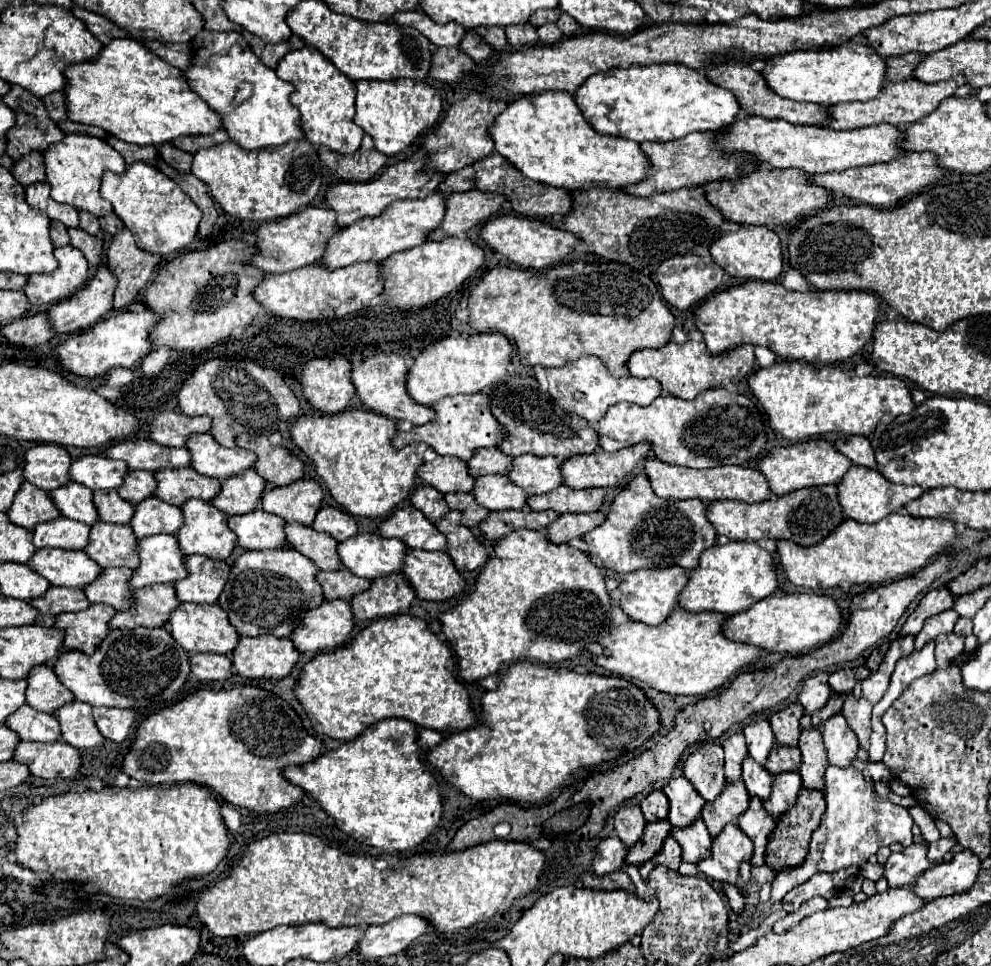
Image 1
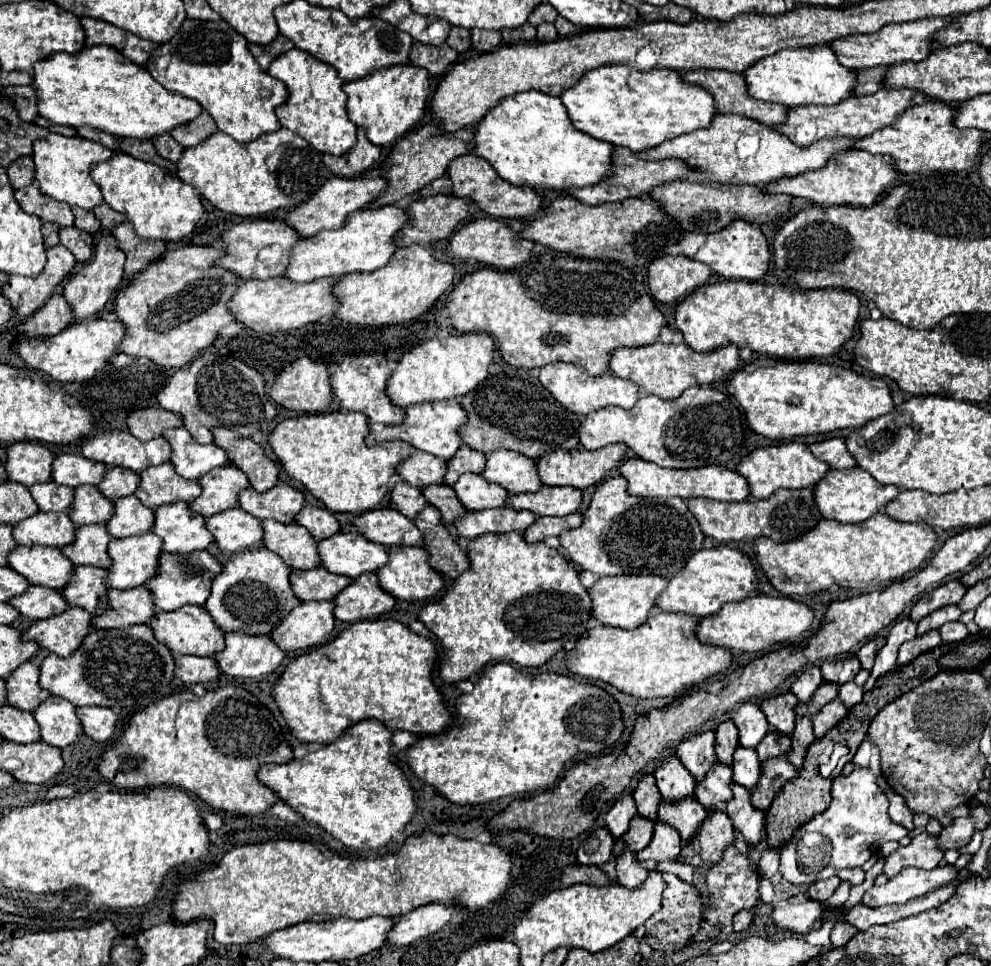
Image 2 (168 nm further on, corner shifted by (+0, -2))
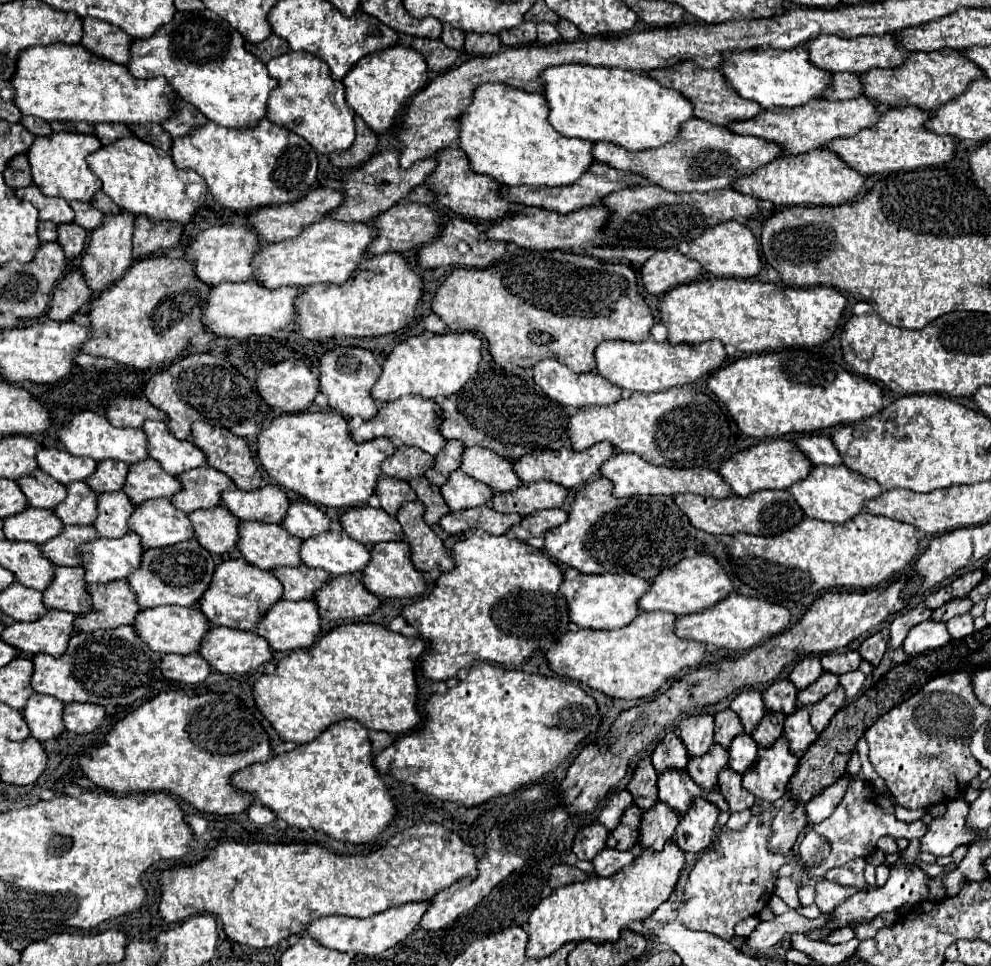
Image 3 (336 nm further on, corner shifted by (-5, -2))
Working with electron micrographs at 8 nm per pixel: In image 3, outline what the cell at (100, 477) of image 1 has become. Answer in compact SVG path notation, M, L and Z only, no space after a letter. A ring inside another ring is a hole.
M42 448L38 452L40 470L50 474L60 484L70 484L76 480L90 478L96 470L96 464L98 462L92 458L78 458L66 450L58 450L58 448ZM60 478L64 478L64 480L60 480Z

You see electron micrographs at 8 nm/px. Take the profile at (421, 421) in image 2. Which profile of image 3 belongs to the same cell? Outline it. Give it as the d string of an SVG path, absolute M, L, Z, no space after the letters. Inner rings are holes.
M402 396L394 402L384 404L376 418L364 422L360 428L354 428L352 438L356 442L366 442L366 440L384 436L384 438L394 440L394 444L416 446L416 448L422 448L424 452L436 456L436 452L442 452L442 448L446 444L446 438L440 432L440 424L442 424L442 414L434 400L426 400L420 396Z

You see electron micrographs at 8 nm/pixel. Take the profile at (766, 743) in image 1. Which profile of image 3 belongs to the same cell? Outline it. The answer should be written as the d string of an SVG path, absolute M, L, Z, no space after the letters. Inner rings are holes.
M746 690L746 692L736 694L734 700L730 702L730 708L742 720L746 734L752 734L754 728L760 724L762 716L766 716L766 706L764 706L758 690Z

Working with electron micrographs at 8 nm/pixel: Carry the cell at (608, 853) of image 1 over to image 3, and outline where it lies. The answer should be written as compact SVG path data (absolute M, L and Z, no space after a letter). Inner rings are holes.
M590 824L584 826L574 838L572 852L580 860L594 860L594 856L606 848L606 838L608 838L608 828L602 828L602 824Z

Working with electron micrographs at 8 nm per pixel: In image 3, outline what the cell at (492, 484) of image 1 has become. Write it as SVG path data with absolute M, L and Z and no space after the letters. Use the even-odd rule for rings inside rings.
M462 470L450 474L450 480L442 486L442 496L450 510L460 512L474 506L484 506L492 500L492 488L466 476Z

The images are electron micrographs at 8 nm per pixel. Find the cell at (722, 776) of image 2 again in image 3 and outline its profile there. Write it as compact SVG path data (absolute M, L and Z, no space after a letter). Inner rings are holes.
M714 744L708 754L690 758L688 762L688 774L690 778L706 790L718 788L718 772L728 768L728 752L720 748L720 744Z

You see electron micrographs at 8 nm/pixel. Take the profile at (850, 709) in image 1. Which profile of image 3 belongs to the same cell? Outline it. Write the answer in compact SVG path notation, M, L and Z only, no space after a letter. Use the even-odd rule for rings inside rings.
M856 670L856 672L842 674L842 676L840 676L840 686L844 688L844 692L846 692L848 698L854 698L858 692L862 692L864 680L866 680L866 676L864 676L860 670Z

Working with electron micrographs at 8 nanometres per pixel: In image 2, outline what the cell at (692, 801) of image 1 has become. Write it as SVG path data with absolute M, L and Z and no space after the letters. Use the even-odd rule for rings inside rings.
M669 756L655 768L655 780L663 800L681 800L681 796L693 794L695 788L695 778L687 772L681 760L677 760L677 756Z

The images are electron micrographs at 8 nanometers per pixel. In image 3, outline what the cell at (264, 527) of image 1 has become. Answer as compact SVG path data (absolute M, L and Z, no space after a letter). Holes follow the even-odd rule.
M228 508L196 510L190 516L198 542L212 554L226 554L238 546L238 524L242 524Z

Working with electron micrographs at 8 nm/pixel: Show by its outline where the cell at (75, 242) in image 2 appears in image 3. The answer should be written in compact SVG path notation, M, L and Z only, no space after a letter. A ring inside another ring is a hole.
M60 224L58 226L58 244L62 246L68 260L74 260L82 254L88 232L78 224Z

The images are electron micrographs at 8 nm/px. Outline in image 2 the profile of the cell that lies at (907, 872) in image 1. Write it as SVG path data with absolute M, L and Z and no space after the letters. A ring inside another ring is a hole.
M921 832L919 836L915 836L911 840L909 846L899 848L897 852L893 852L887 858L885 874L887 874L887 878L893 878L897 872L901 872L907 866L931 870L931 868L939 866L939 862L943 860L943 854L945 852L937 846L937 836Z

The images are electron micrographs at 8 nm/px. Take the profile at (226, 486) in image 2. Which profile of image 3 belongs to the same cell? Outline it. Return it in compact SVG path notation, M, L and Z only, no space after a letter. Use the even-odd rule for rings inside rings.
M200 466L178 476L184 488L172 498L172 504L190 514L202 508L216 508L222 504L222 492L232 488L234 482L224 472L212 466Z

